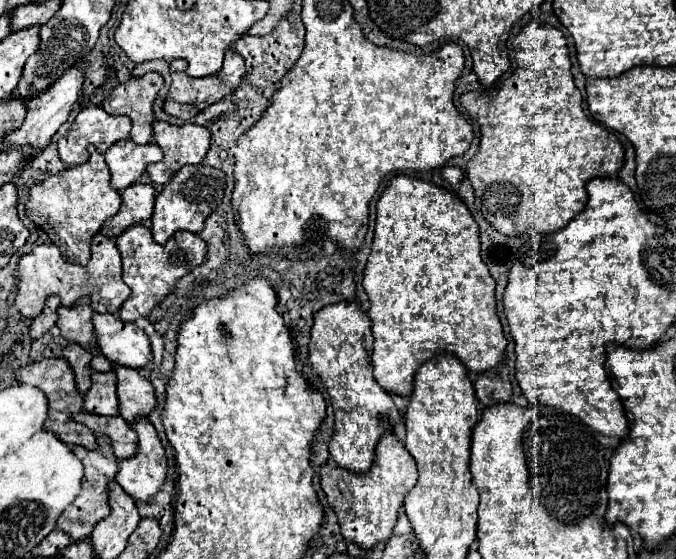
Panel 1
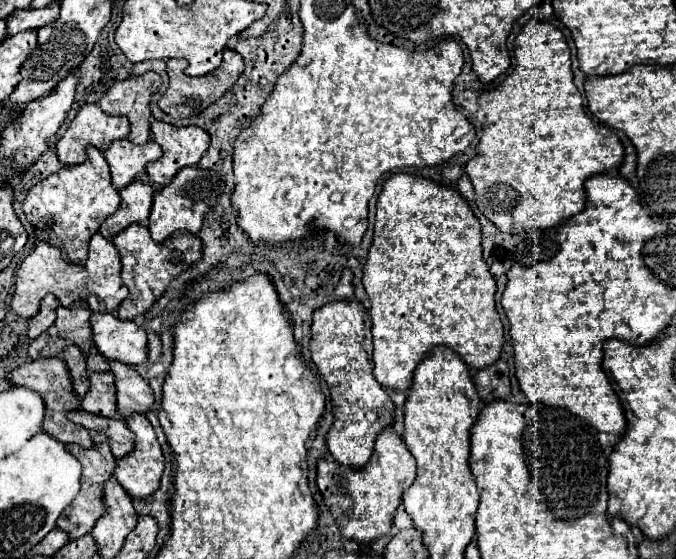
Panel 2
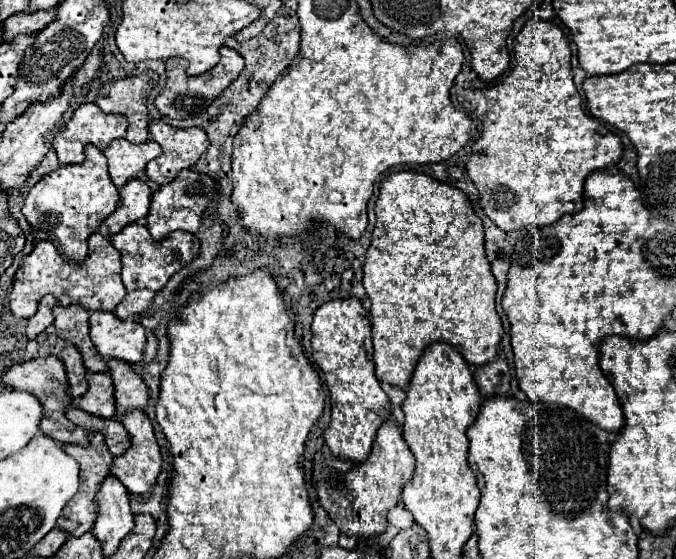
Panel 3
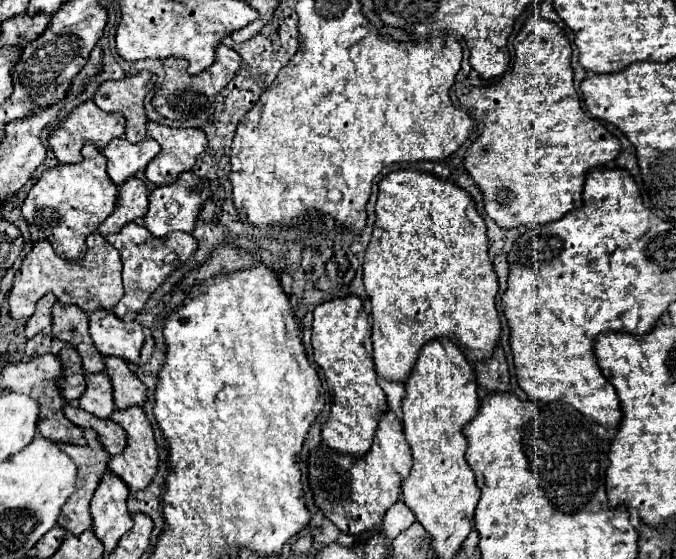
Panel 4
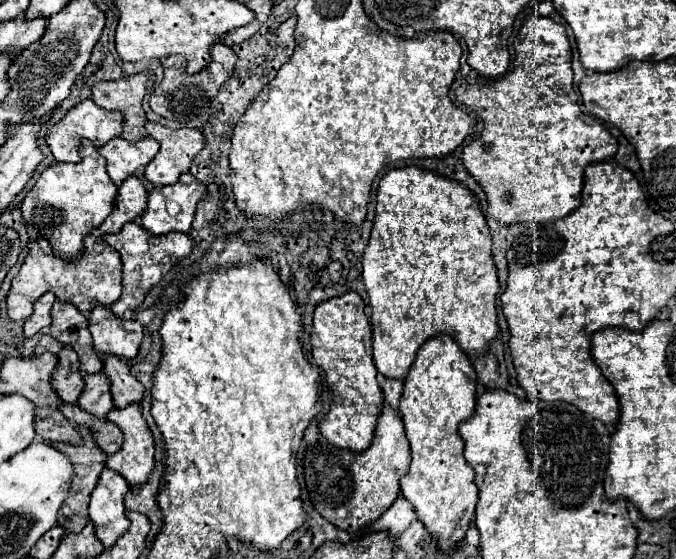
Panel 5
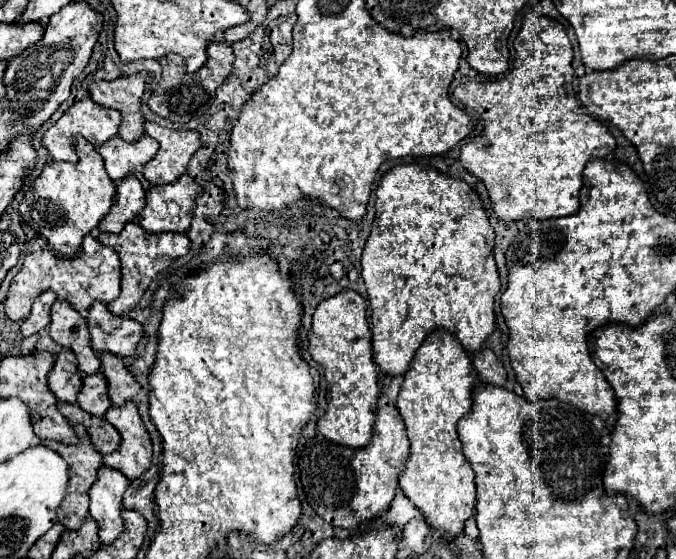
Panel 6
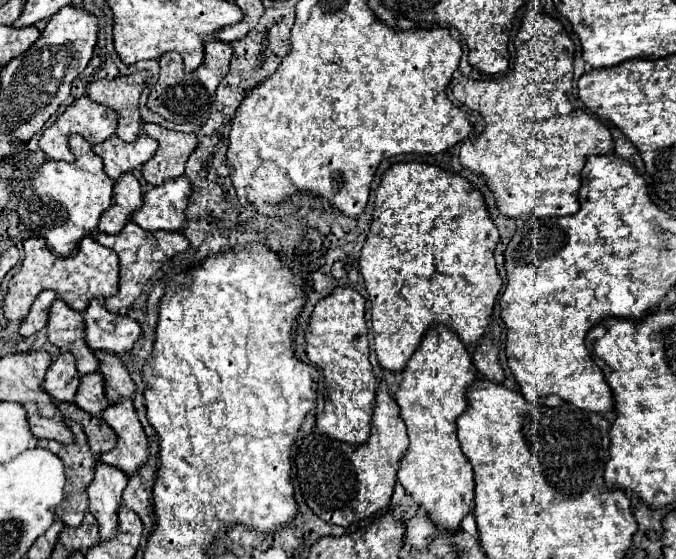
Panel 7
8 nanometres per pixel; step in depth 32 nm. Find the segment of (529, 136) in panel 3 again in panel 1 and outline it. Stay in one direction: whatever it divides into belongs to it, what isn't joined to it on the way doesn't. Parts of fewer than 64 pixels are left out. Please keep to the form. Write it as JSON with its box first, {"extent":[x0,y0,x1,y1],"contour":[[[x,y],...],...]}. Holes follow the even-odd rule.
{"extent":[460,19,624,236],"contour":[[[533,19],[514,40],[516,70],[496,90],[466,92],[460,102],[468,116],[480,126],[480,146],[468,162],[468,178],[474,188],[476,208],[486,222],[506,236],[522,236],[528,230],[558,232],[588,202],[586,184],[592,178],[606,178],[620,172],[624,166],[624,150],[618,136],[604,126],[590,120],[583,109],[583,98],[570,72],[570,58],[566,38],[558,28],[538,24]]]}

